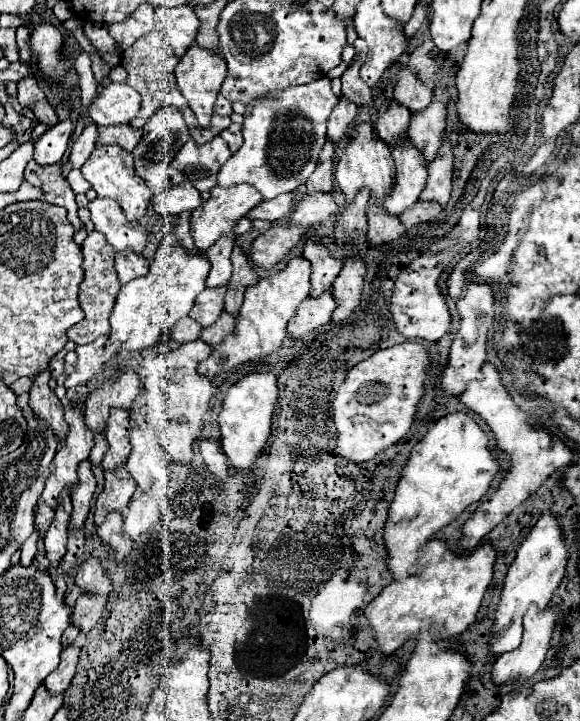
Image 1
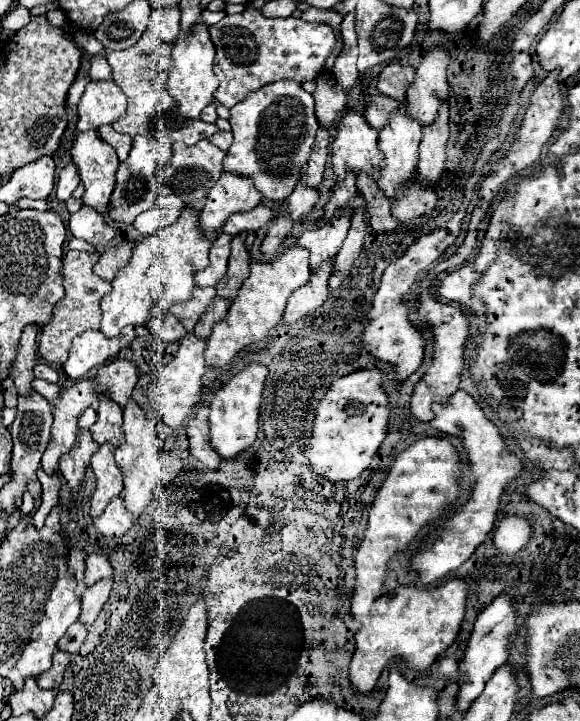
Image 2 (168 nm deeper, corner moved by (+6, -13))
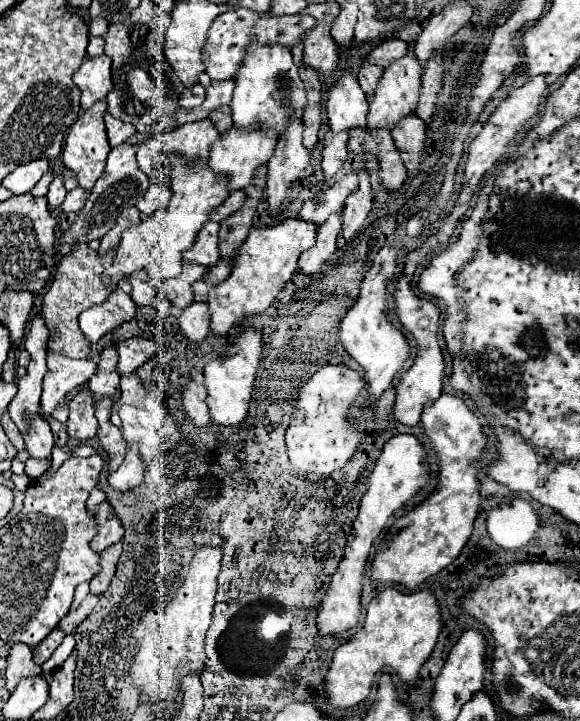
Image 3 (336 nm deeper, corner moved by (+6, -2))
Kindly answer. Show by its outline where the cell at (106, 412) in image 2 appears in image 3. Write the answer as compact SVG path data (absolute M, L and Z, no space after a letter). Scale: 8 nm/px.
M108 344L100 354L96 376L92 376L92 380L88 382L88 388L96 394L96 398L102 396L112 396L114 400L120 398L120 388L118 388L120 374L116 370L116 364L118 364L118 352L114 344Z

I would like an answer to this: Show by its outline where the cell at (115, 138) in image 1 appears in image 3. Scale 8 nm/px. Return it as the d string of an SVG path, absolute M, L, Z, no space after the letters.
M108 112L104 114L104 124L106 124L106 134L108 134L108 142L110 146L120 146L128 136L132 136L136 132L136 128L132 128L132 124L122 122L114 116L110 116Z

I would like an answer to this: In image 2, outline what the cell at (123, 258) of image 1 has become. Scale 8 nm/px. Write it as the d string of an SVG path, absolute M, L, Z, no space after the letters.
M120 241L120 243L108 247L108 249L102 253L100 261L96 263L94 271L96 271L102 279L112 281L112 279L116 277L116 273L118 273L122 267L126 267L128 261L132 259L132 247L134 247L134 243L128 243L128 241Z

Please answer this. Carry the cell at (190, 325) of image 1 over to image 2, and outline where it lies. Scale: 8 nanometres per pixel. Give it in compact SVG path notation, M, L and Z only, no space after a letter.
M156 305L150 319L150 331L164 343L178 343L180 337L184 337L188 331L176 321L172 315L164 315L164 311Z

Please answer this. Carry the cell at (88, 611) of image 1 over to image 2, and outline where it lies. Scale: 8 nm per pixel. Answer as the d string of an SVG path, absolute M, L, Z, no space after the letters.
M102 579L96 585L88 587L82 593L82 613L80 613L80 623L84 625L92 625L100 613L100 609L104 607L104 603L108 601L108 593L112 587L112 579Z

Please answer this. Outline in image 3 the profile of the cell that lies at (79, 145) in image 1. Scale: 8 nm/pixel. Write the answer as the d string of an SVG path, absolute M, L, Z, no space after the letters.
M56 176L54 178L54 182L50 184L50 192L48 192L48 208L50 210L56 210L56 208L60 208L60 204L64 202L64 198L66 198L66 188L64 188L64 184L62 184L62 180Z

